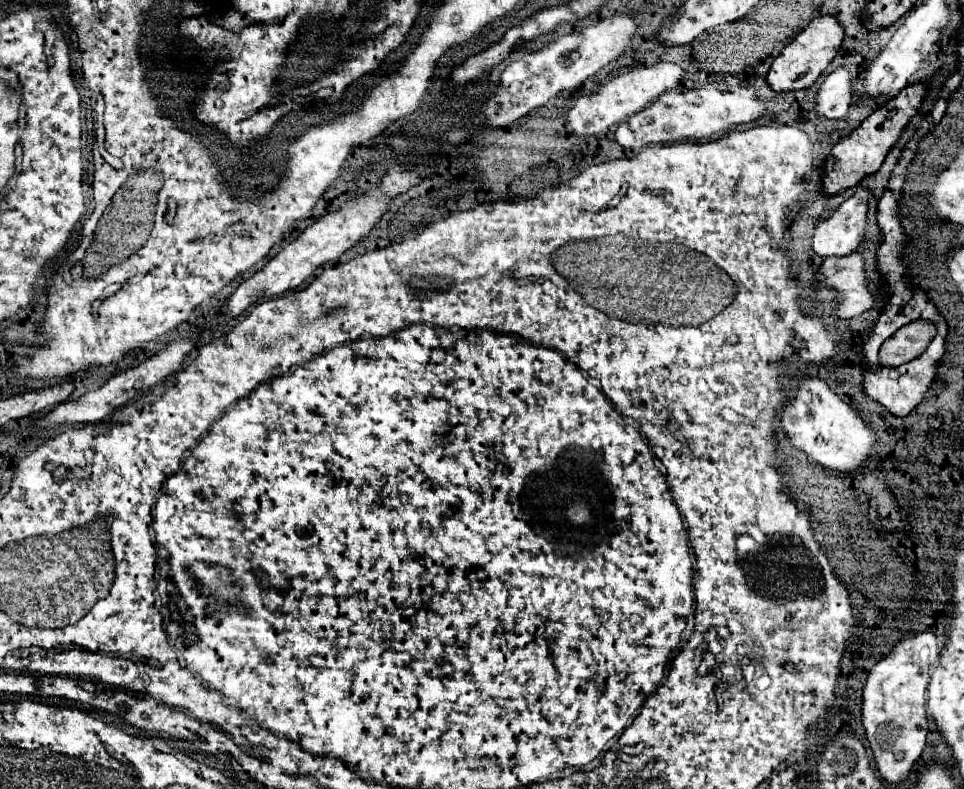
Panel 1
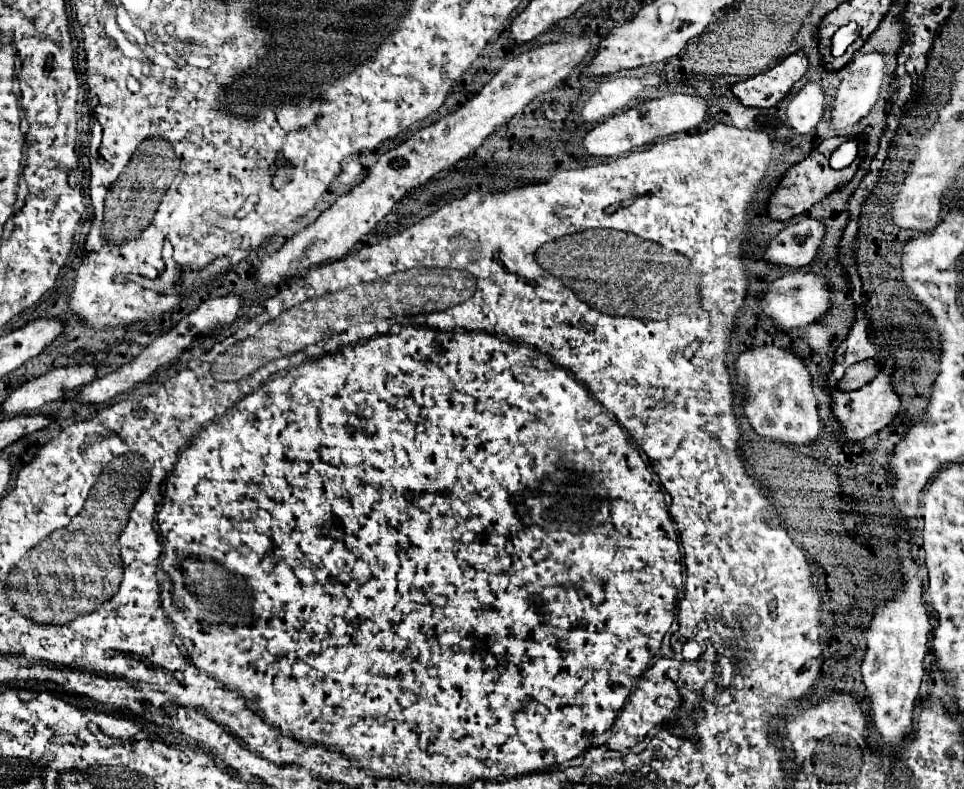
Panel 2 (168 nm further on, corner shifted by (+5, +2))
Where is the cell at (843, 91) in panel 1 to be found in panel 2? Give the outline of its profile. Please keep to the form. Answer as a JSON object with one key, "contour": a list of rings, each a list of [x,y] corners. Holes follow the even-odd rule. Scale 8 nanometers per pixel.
{"contour":[[[808,83],[786,107],[788,129],[794,135],[808,135],[814,131],[824,113],[824,93],[818,83]]]}

